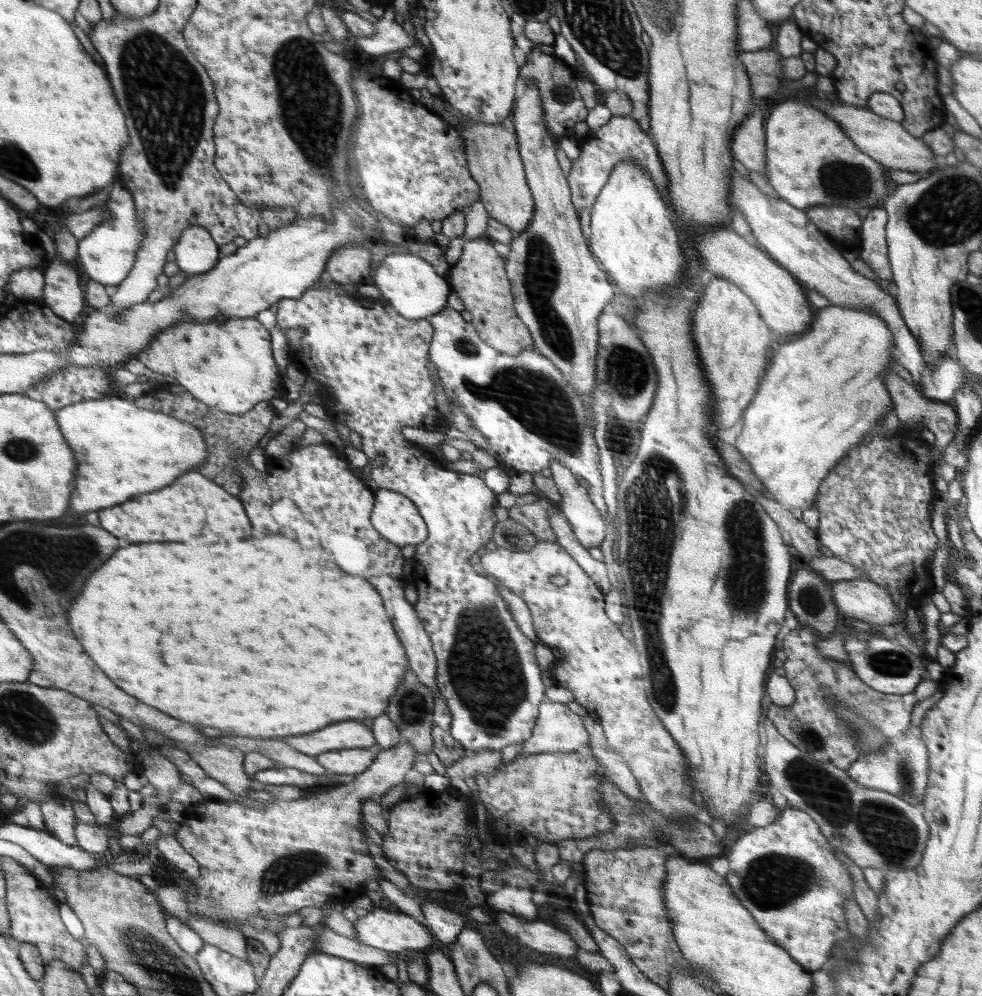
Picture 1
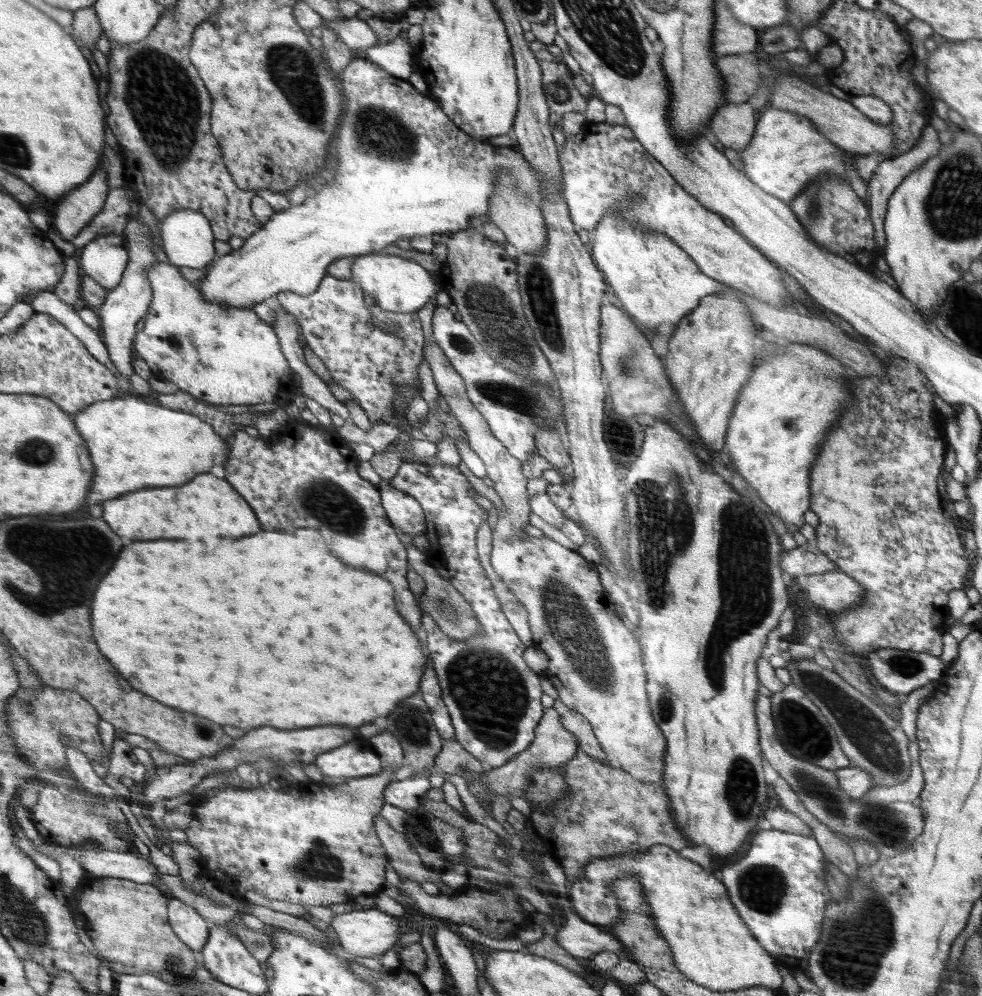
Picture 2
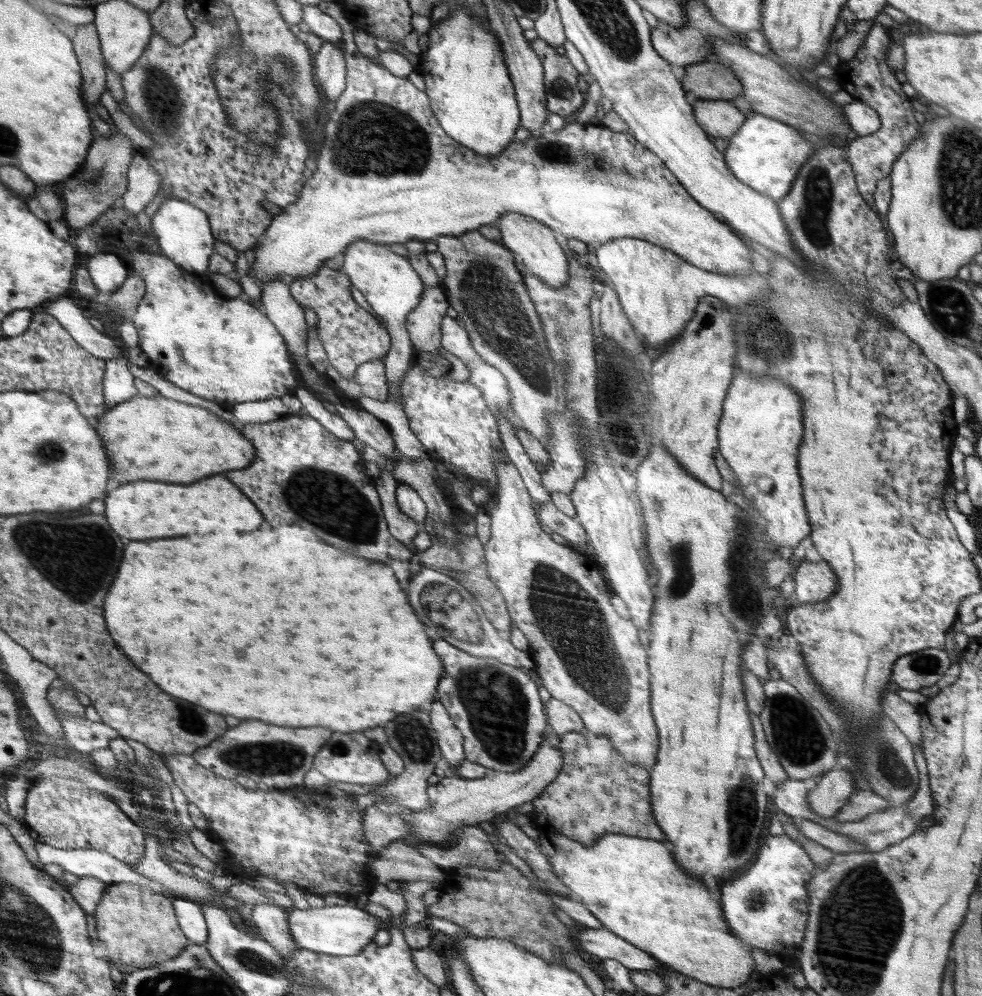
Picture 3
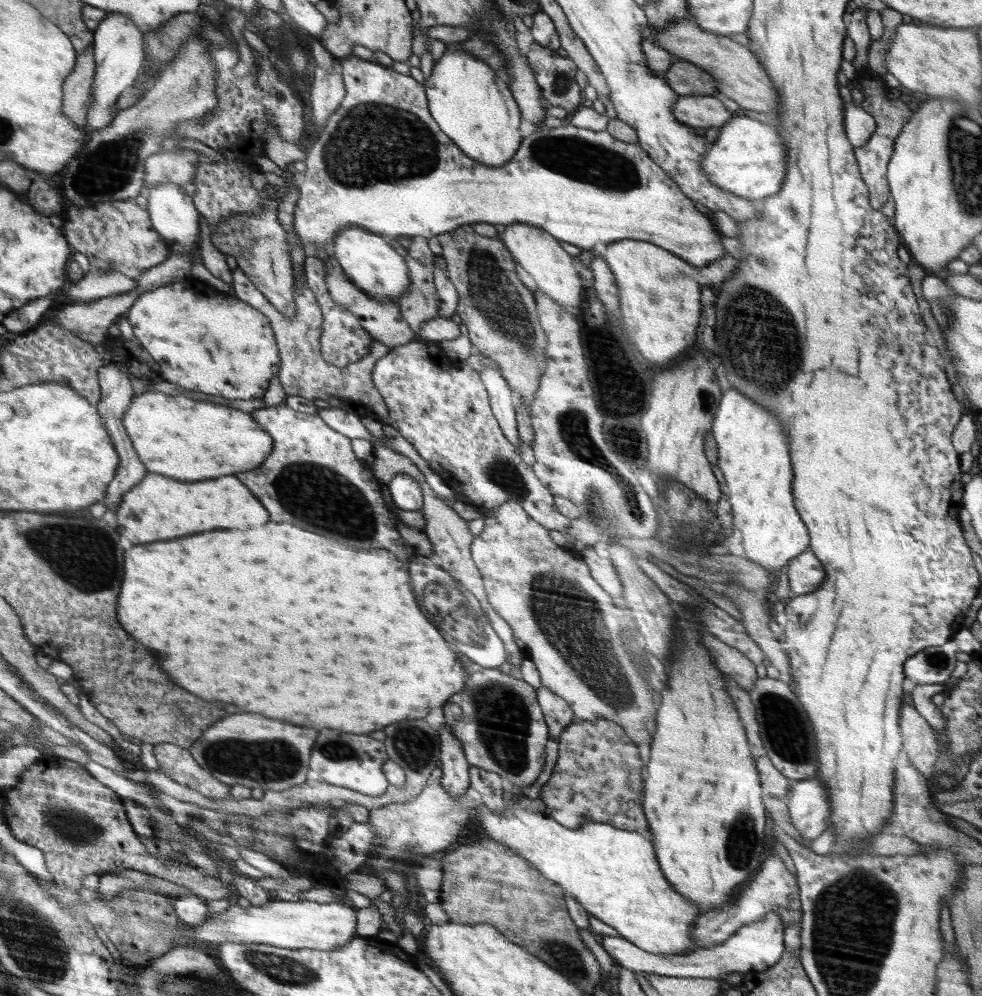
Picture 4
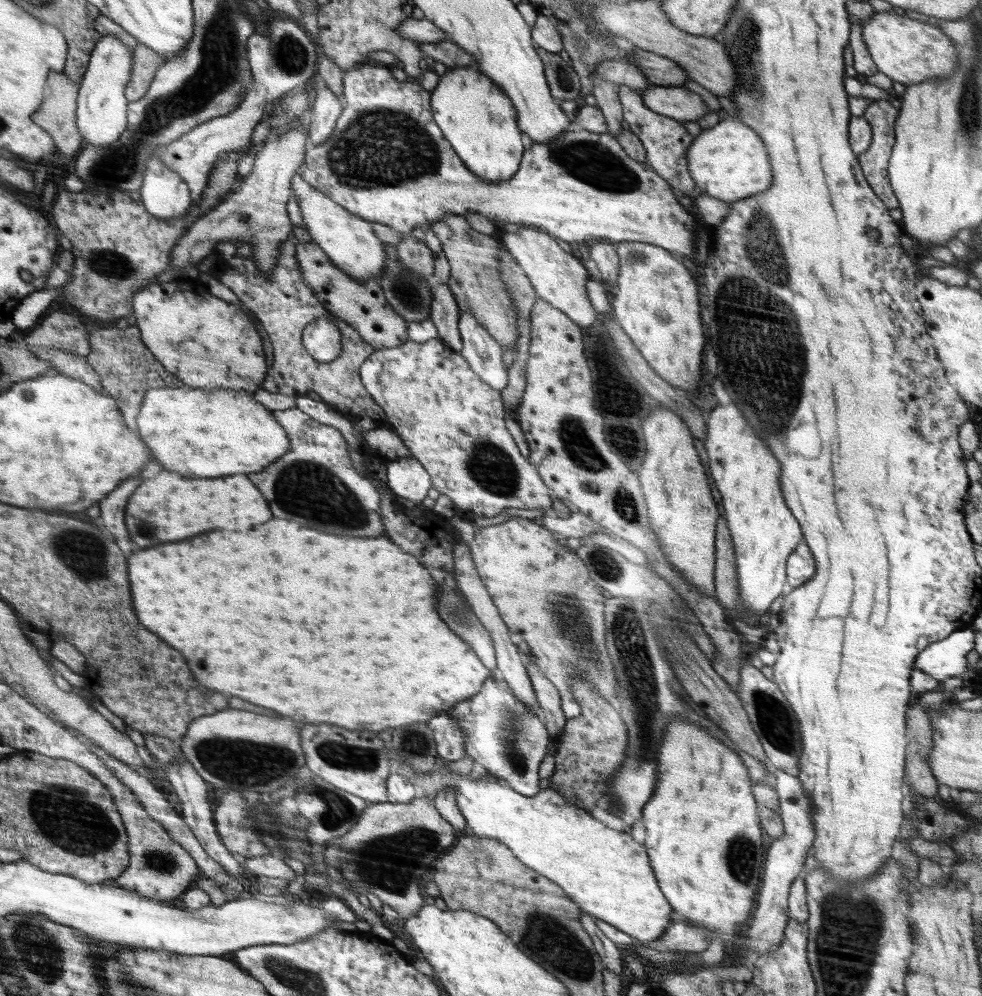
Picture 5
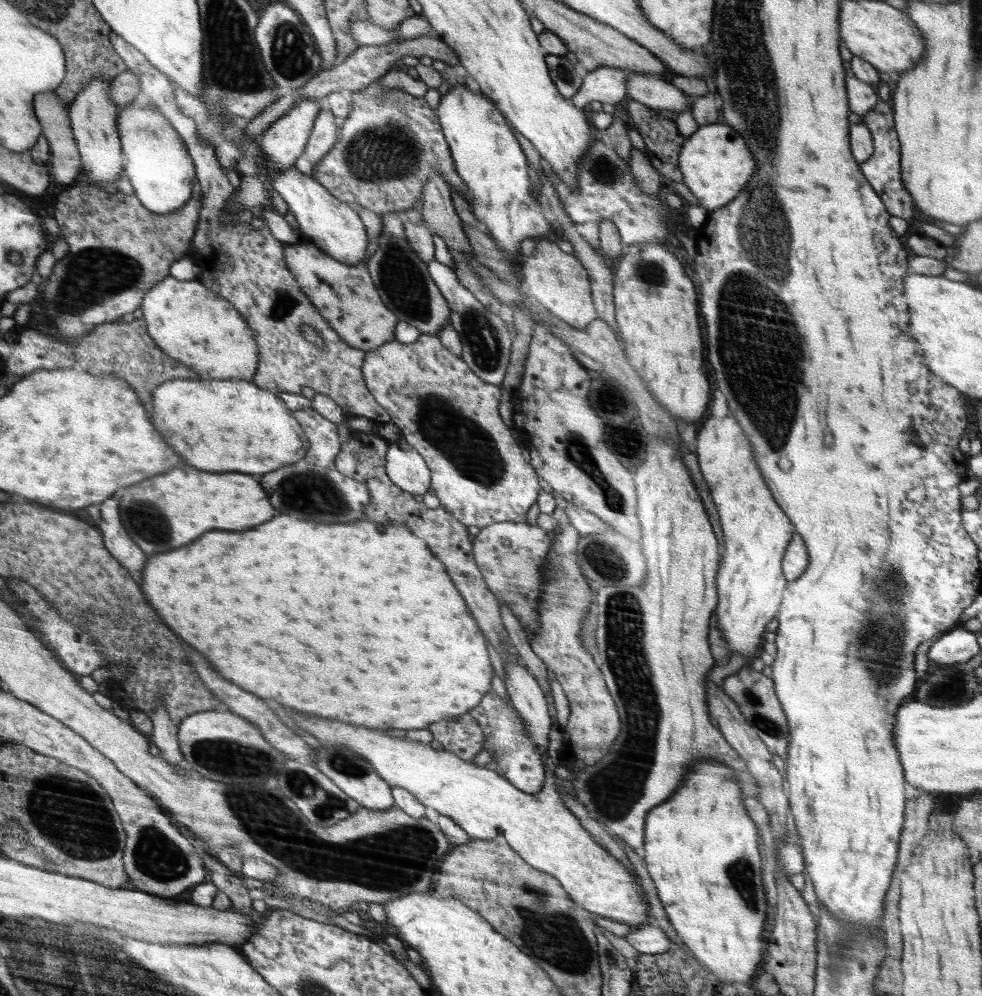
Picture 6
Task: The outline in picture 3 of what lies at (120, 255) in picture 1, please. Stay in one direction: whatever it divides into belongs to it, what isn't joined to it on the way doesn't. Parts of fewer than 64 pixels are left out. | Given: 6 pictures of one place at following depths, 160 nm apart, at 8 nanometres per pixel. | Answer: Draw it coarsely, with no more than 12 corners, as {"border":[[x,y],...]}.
{"border":[[114,253],[84,264],[98,293],[120,290],[130,272]]}

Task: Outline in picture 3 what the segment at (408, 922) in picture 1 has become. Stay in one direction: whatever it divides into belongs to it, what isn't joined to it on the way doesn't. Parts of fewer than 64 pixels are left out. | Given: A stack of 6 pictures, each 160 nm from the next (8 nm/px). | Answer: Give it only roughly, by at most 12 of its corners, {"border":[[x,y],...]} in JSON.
{"border":[[357,905],[287,911],[300,949],[354,956],[383,921]]}

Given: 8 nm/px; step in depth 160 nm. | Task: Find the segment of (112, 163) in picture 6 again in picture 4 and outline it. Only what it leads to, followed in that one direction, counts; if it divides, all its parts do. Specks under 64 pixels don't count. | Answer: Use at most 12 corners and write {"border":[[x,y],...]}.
{"border":[[107,12],[96,27],[87,127],[104,130],[146,66],[144,33]]}

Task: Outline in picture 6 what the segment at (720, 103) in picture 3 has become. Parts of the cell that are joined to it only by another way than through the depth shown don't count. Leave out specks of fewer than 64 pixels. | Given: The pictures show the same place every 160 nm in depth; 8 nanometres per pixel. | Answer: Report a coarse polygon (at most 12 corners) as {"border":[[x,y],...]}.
{"border":[[627,72],[627,94],[651,109],[684,112],[689,95],[669,79]]}

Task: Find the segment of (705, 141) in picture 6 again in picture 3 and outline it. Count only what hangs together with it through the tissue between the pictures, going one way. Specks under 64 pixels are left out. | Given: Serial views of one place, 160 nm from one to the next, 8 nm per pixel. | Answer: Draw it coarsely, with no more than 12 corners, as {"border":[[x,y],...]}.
{"border":[[754,113],[729,139],[738,180],[778,201],[814,146]]}

